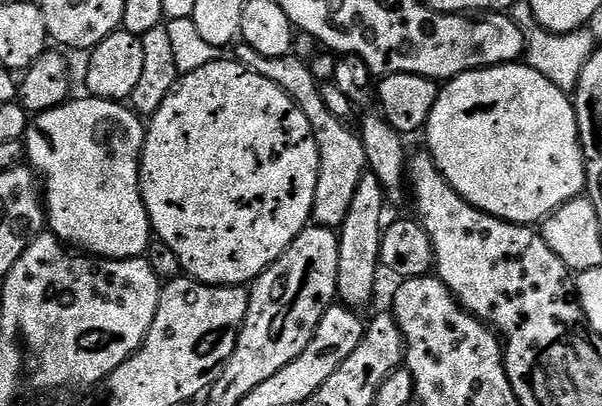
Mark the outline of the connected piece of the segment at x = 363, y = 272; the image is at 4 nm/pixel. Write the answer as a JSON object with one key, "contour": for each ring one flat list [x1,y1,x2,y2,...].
{"contour":[[367,173,359,181,359,190,351,201,347,221,339,228,339,273,337,274,337,299,344,306,362,309,373,299,377,287,377,271,381,267,381,232,385,219,387,196,379,177]]}

